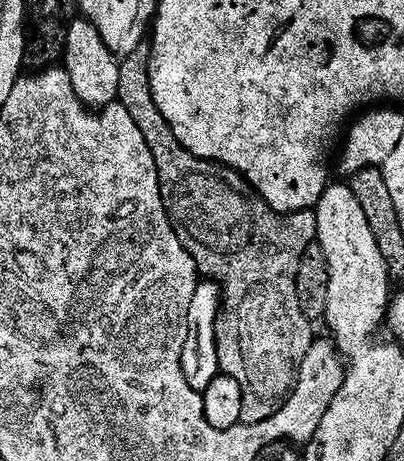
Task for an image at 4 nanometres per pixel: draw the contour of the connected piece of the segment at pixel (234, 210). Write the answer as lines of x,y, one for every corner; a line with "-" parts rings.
148,43
120,61
118,103
130,111
130,119
134,119
138,131
142,131
142,139
146,139
146,147
150,147
150,155
154,155
162,199
178,239
197,264
199,276
216,282
222,290
222,304
216,314
220,371
225,377
238,379
238,387
242,387
243,424
259,427
286,403
296,386
302,359
306,359
306,351
310,351
314,340
313,322
298,303
296,280
306,251
316,241
316,214
310,209
297,213
274,211
241,173
186,151
174,131
170,131
170,123
166,123
162,111
158,111
158,103
154,103
154,91
150,87
151,62
152,47

